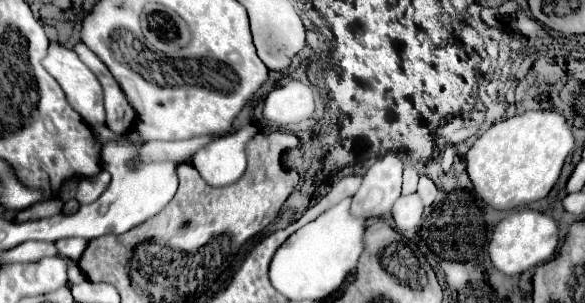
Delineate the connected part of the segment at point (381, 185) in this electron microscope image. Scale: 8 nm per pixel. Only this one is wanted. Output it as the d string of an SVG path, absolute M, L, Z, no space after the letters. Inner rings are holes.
M387 153L379 157L365 173L361 187L353 197L353 213L357 213L359 217L389 215L393 203L401 195L401 179L403 161L397 153Z

